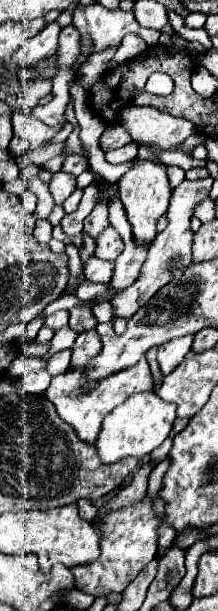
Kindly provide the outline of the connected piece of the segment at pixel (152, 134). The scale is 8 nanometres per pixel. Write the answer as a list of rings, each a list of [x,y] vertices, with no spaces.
[[[128,105],[120,111],[120,125],[126,127],[132,135],[132,141],[138,145],[154,145],[158,151],[172,151],[178,147],[186,137],[194,133],[194,125],[186,119],[178,119],[174,115],[168,115],[164,111],[158,111],[154,107],[138,107]]]

